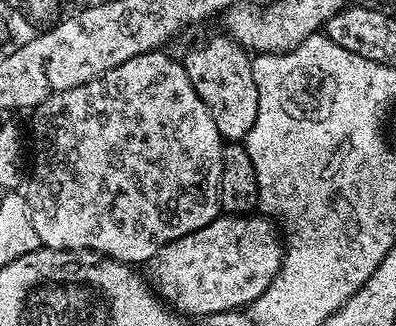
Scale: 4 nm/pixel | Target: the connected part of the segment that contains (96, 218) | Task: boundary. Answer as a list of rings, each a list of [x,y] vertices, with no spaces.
[[[164,50],[148,51],[139,57],[131,57],[123,61],[106,75],[87,81],[75,89],[67,89],[63,93],[55,93],[47,97],[40,105],[32,108],[33,141],[31,137],[31,159],[33,155],[33,172],[27,175],[27,185],[23,194],[29,202],[31,225],[35,225],[35,233],[39,233],[41,246],[56,251],[96,251],[99,255],[108,255],[121,263],[145,265],[156,251],[163,245],[174,243],[179,237],[195,233],[203,229],[211,221],[219,218],[221,211],[221,174],[223,173],[223,140],[219,129],[215,129],[215,121],[211,121],[211,113],[207,105],[191,89],[191,81],[187,78],[184,62],[164,55]]]

